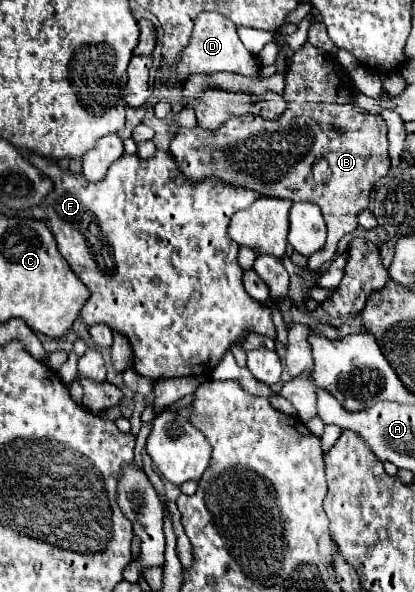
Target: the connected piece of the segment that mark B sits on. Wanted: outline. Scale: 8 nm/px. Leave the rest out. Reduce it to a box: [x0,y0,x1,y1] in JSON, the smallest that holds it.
[169,40,389,270]

